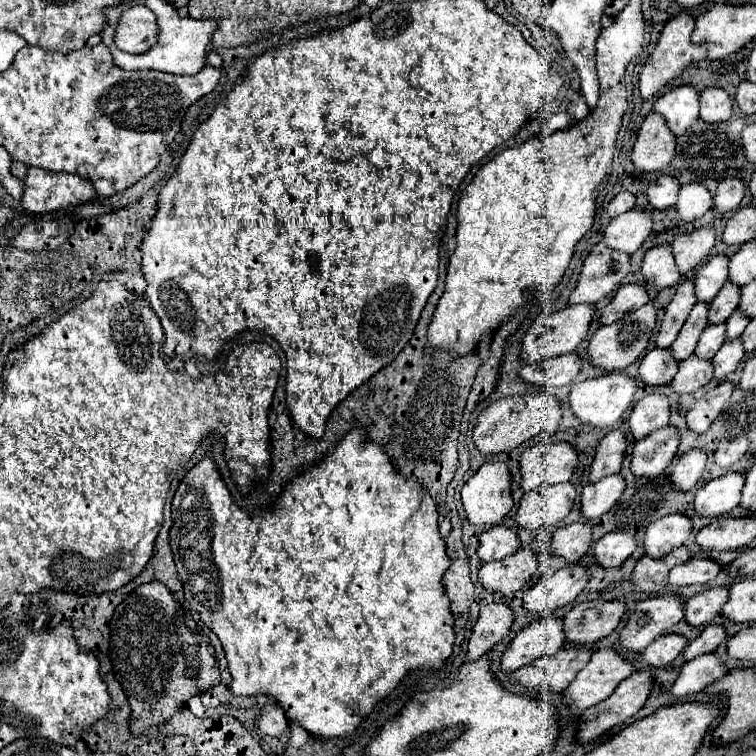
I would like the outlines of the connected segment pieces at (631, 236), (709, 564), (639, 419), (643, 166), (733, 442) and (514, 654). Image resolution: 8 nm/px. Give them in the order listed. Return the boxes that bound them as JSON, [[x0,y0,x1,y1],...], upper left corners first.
[[602,209,652,255],[668,557,720,591],[630,393,670,441],[632,111,676,173],[714,437,748,467],[502,617,564,671]]

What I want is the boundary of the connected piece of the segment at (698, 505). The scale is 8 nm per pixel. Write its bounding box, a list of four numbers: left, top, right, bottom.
[694,473,744,519]

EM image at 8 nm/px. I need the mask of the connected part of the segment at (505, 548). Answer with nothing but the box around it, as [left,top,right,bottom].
[476,525,520,563]

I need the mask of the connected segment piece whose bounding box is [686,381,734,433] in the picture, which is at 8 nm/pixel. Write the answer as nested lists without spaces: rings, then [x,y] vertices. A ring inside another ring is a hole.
[[[730,381],[720,383],[716,389],[708,391],[700,401],[696,401],[696,405],[688,411],[686,415],[686,425],[694,431],[694,433],[706,433],[708,427],[712,425],[712,421],[720,415],[722,407],[726,405],[726,401],[732,395],[734,385]]]

